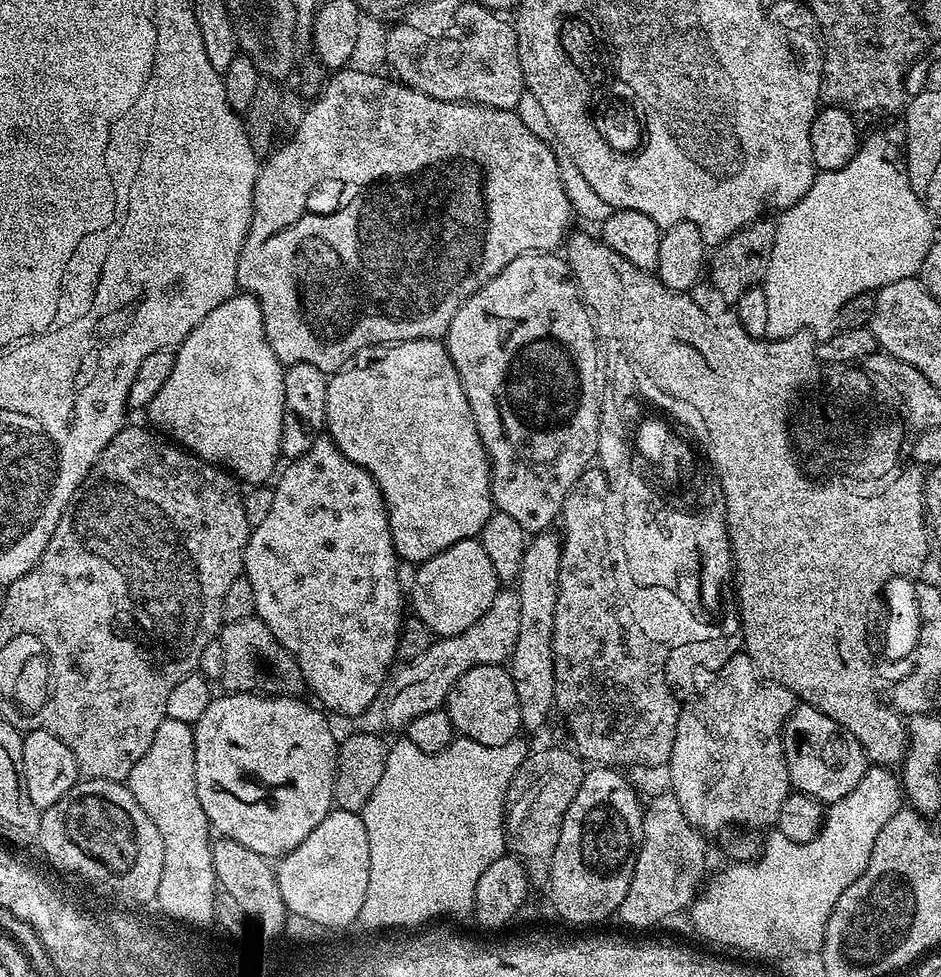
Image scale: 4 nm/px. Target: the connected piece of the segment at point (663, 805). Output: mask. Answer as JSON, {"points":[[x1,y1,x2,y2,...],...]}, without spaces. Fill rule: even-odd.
{"points":[[664,790,652,801,647,801,642,834,640,847,636,849,634,878,630,890,626,890,626,898,622,898,618,913,618,920,628,928,652,928,678,915,683,908,685,911,698,895,705,879,704,867,708,864,705,837,693,828,686,814,682,814,678,798,670,790]]}

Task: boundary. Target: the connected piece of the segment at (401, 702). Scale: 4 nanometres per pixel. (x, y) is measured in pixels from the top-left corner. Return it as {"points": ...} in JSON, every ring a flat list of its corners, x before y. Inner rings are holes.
{"points":[[501,590,496,593,494,602,490,602,490,610,486,610,470,630,433,639,426,654,395,669,383,697,385,722,392,728,404,730,418,714,444,708,454,682,462,678,466,670,474,666,503,665,512,655,514,642,518,642,518,594,515,590]]}

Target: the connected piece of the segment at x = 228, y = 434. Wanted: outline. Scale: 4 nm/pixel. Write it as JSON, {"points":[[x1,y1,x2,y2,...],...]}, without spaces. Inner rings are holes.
{"points":[[247,294,231,296,226,302,222,302,214,310,210,310,210,314,206,314,206,318,202,318,202,322,198,322,198,326,194,326,194,330,190,330,190,334,181,339,174,355,176,355,176,361,173,362,168,377,161,382,160,389,156,393,151,393,148,401,146,415,152,419,151,427,159,430,165,437,171,438,179,447,191,452,193,456,199,456,207,464,214,464,227,470,237,481,245,480,245,485,248,486,267,485,277,471,276,463,281,463,282,460,280,443,282,442,282,418,284,417,285,365,281,364,280,359,274,354,274,350,270,350,270,342,266,342,266,326,262,322,262,310,259,302]]}

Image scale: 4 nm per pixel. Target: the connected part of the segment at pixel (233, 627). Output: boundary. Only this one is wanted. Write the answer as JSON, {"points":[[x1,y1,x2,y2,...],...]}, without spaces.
{"points":[[257,615,242,618,242,622,224,624,218,633,222,646,223,665,219,683,225,684,228,692,254,692,257,694,279,694,281,696,299,697,305,691,306,685,302,674,298,670,298,662,283,646,270,634,270,630]]}

